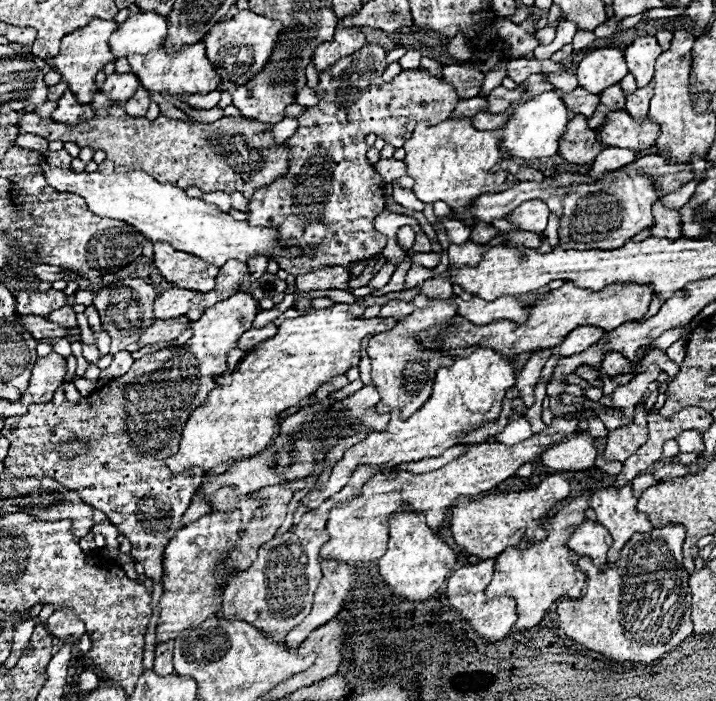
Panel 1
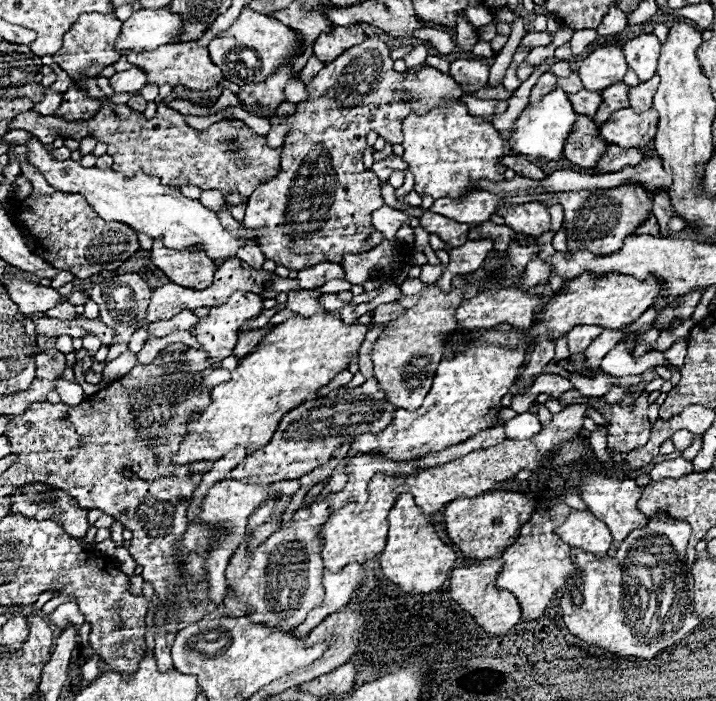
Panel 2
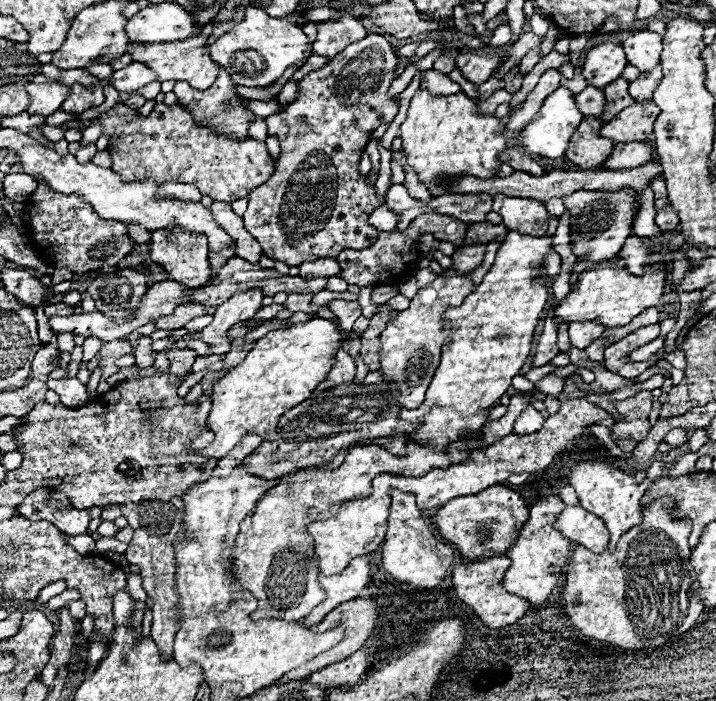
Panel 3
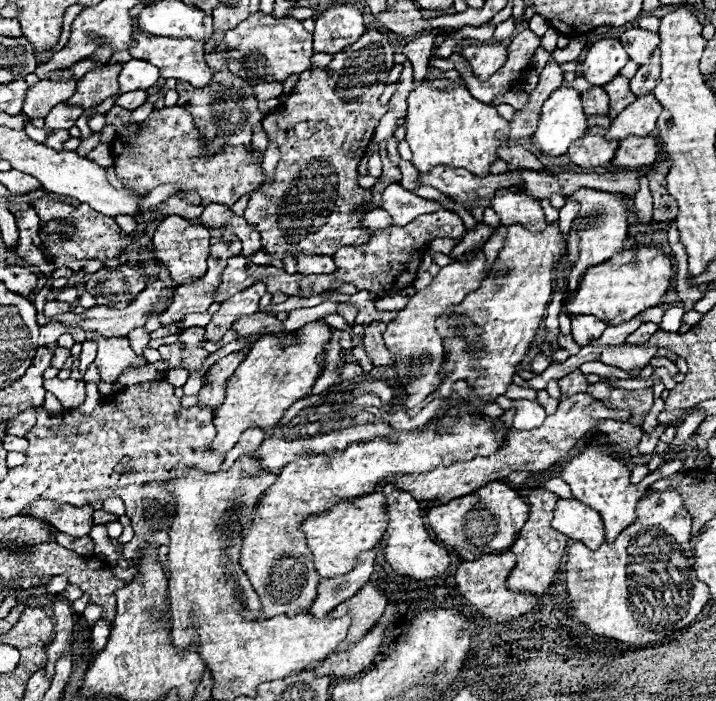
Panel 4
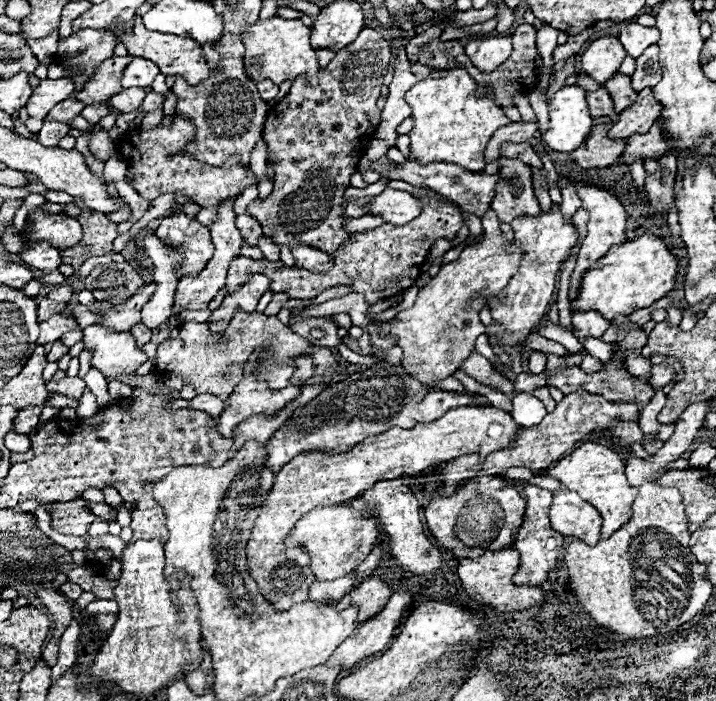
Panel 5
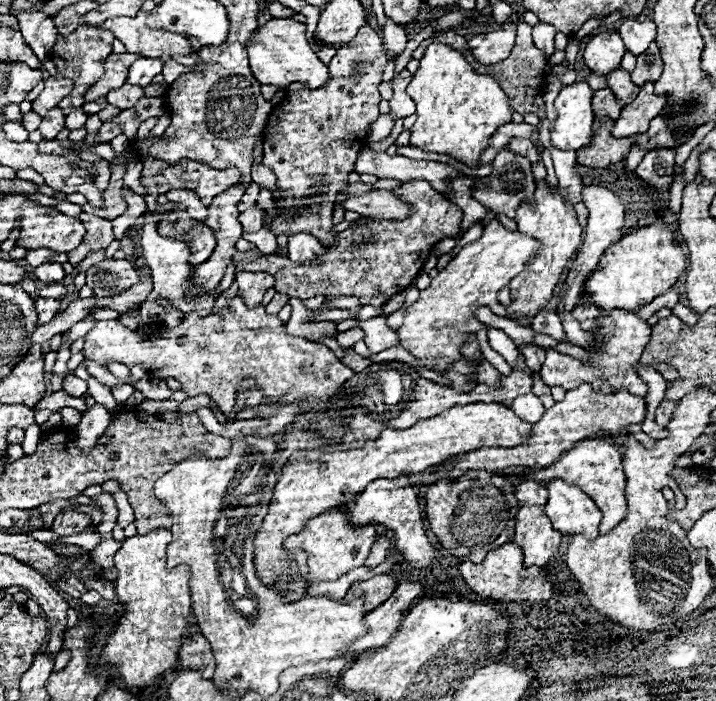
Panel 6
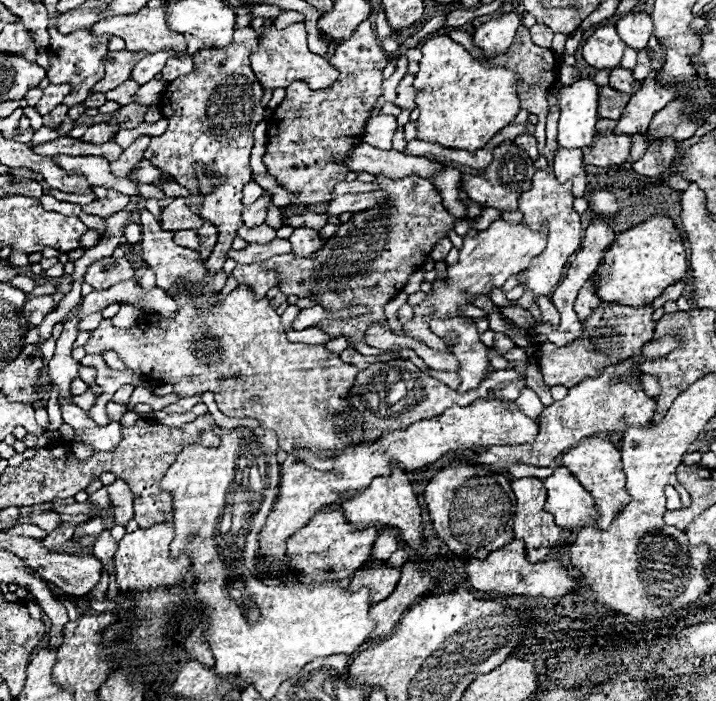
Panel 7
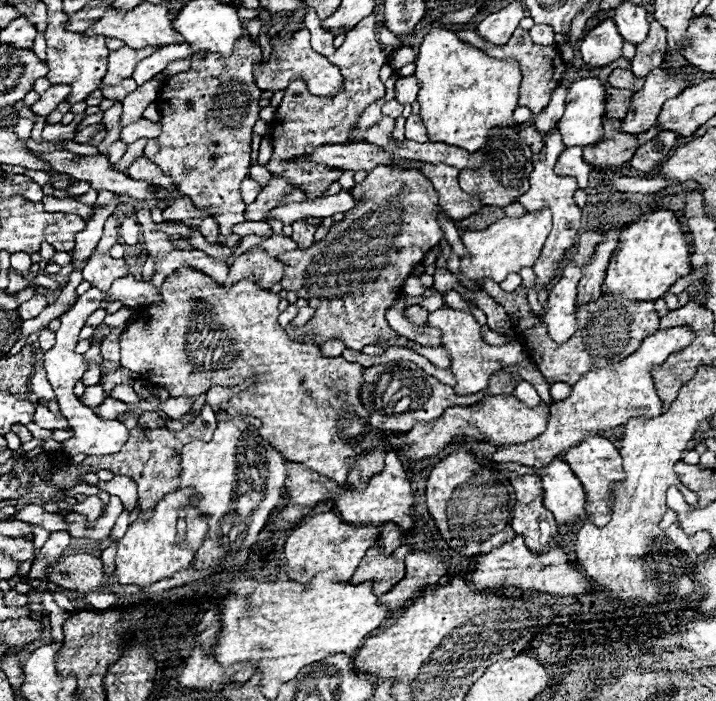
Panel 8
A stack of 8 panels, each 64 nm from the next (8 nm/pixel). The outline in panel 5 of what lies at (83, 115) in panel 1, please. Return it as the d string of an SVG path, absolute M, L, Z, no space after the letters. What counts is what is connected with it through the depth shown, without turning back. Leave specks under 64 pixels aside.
M130 54L128 56L112 56L110 60L104 60L96 74L84 84L84 88L76 94L78 100L84 104L96 104L96 102L106 102L112 94L122 90L120 78L126 68L134 60Z

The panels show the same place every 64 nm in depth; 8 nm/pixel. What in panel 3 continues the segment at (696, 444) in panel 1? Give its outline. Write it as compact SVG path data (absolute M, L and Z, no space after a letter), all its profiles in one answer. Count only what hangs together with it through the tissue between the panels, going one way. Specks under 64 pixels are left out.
M674 428L664 436L664 442L668 442L670 446L682 446L688 442L688 434L682 428Z

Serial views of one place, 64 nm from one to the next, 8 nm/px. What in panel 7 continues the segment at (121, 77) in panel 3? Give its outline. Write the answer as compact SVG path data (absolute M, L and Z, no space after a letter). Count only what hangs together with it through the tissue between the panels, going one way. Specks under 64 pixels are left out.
M160 50L160 52L156 52L156 54L144 56L140 62L136 62L136 66L134 66L134 70L132 70L132 78L134 78L138 84L150 82L156 74L162 72L166 60L172 58L172 56L176 56L176 52L172 52L172 50Z

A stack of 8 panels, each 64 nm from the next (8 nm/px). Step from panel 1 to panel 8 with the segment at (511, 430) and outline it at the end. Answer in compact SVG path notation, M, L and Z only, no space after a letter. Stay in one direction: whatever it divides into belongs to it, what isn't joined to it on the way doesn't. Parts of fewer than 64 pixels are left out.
M520 380L520 382L518 382L518 386L514 388L514 394L516 394L524 404L528 404L528 406L530 406L530 404L536 406L536 404L540 402L540 396L536 394L534 386L532 386L530 382L526 382L526 380Z

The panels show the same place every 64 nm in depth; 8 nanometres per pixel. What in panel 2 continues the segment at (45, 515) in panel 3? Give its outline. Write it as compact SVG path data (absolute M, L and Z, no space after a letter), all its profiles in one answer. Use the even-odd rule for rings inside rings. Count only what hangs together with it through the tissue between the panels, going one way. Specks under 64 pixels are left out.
M28 484L26 488L18 488L12 494L12 512L22 512L24 516L38 518L42 512L42 518L50 518L54 522L60 522L62 528L74 536L74 538L84 538L88 530L88 520L86 514L88 510L80 508L72 496L66 492L58 492L58 488L50 484ZM38 504L42 510L38 510ZM46 514L46 516L44 516Z

